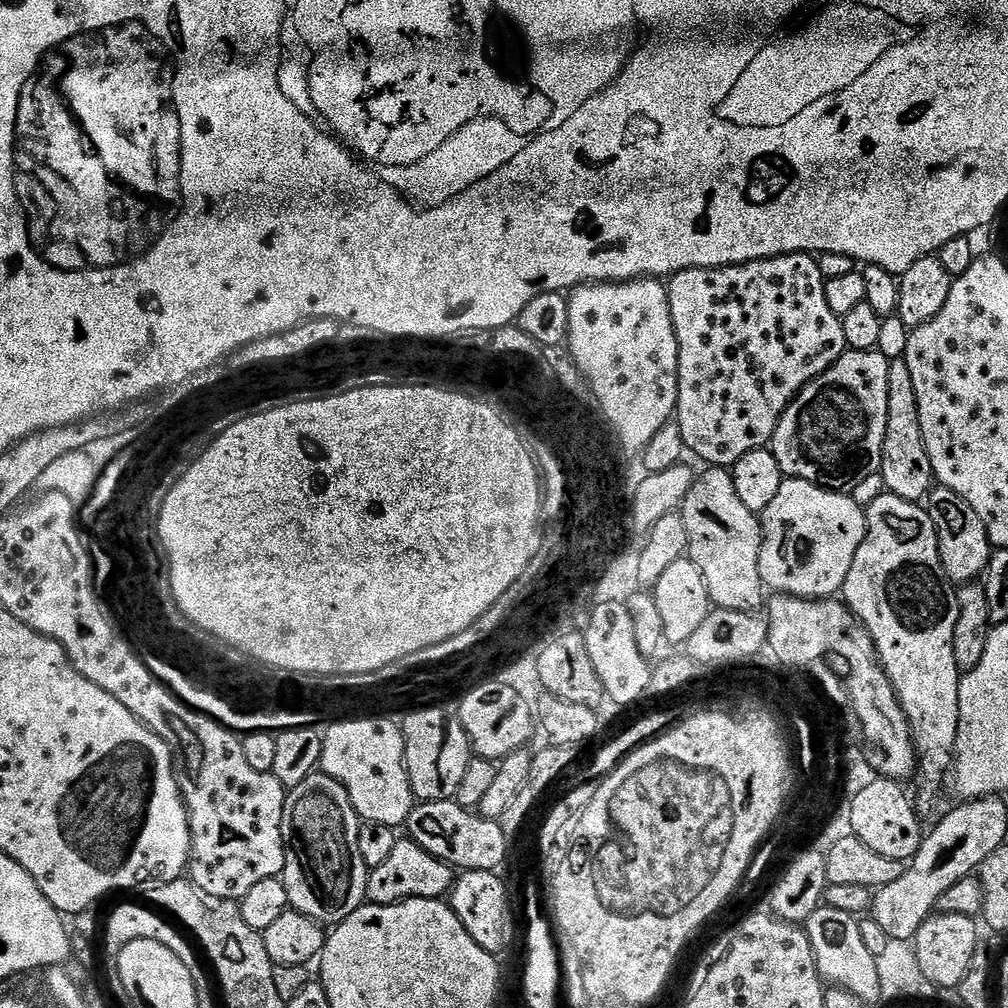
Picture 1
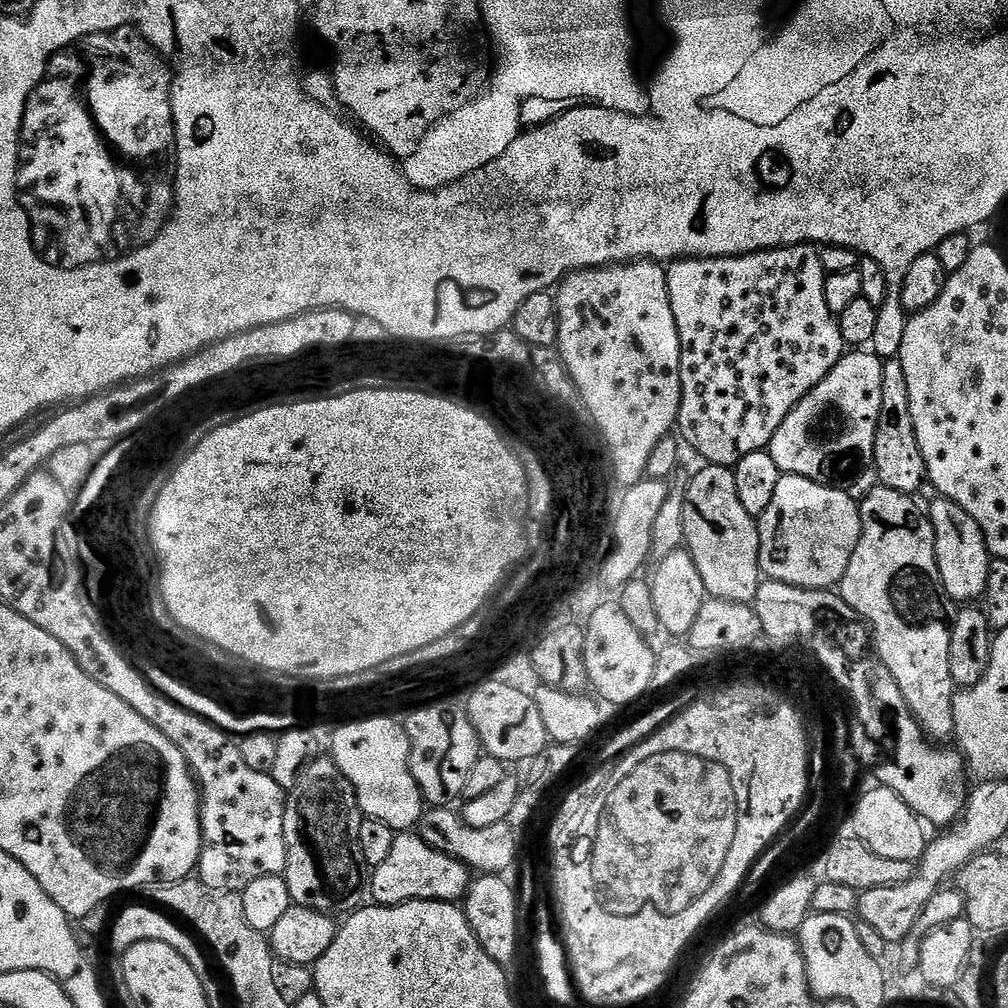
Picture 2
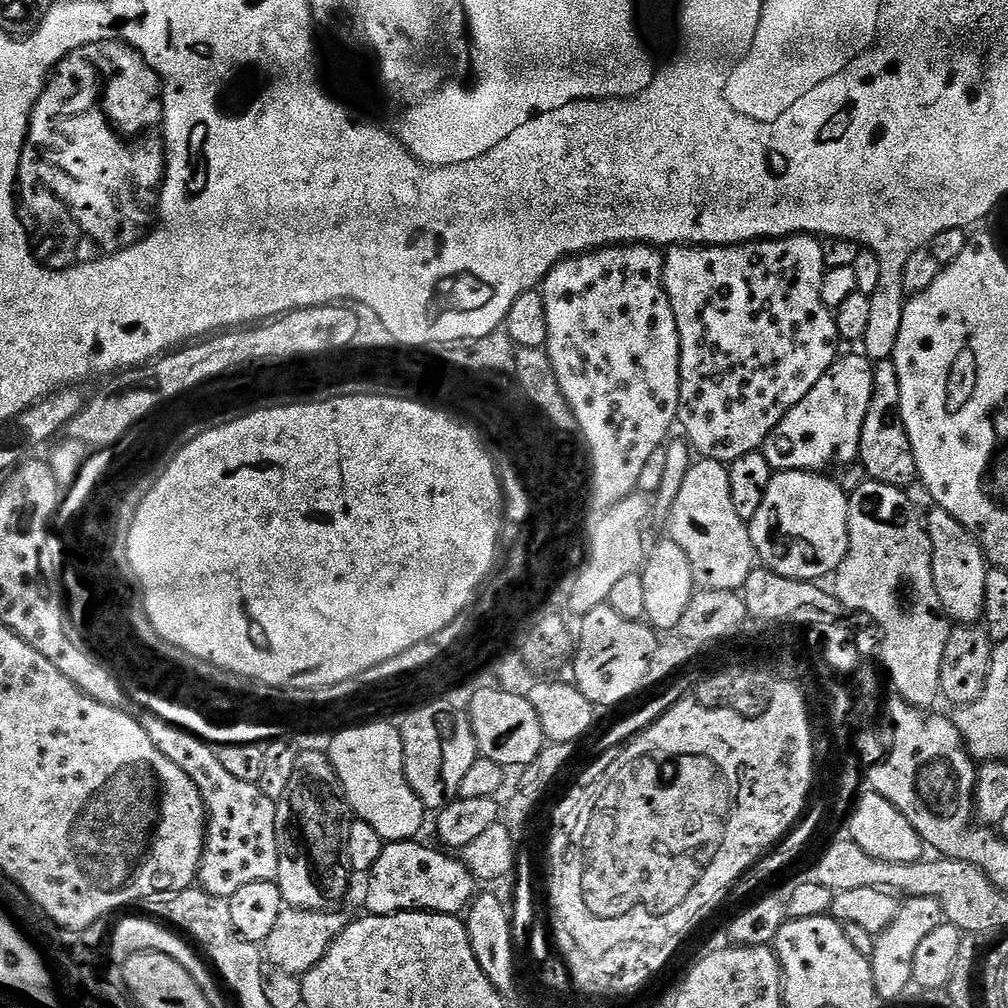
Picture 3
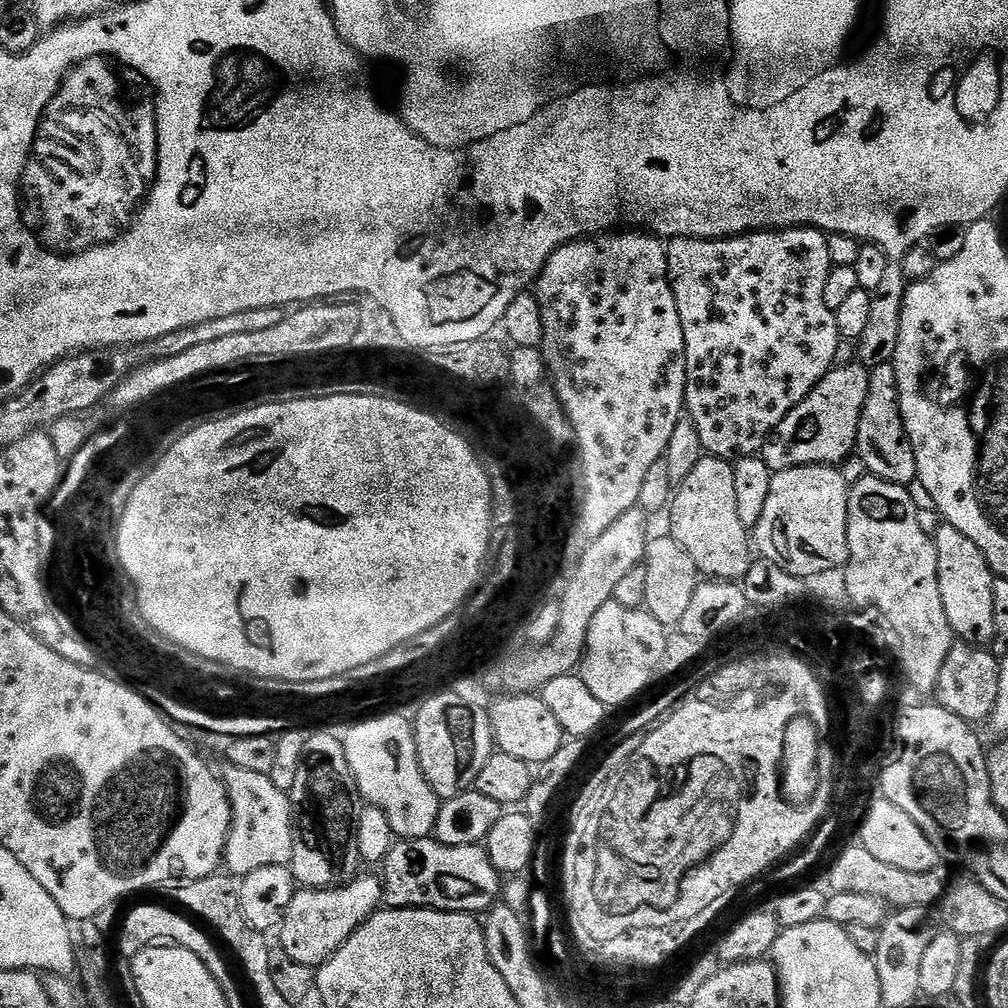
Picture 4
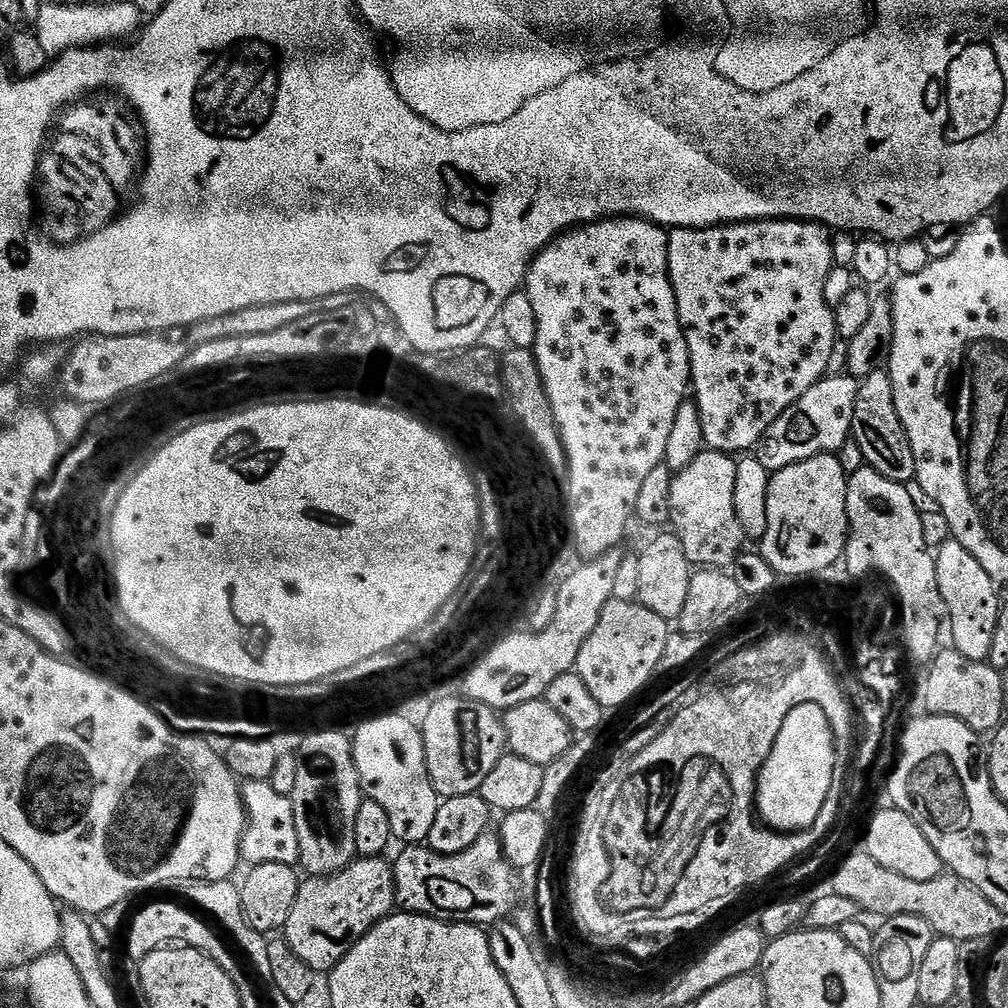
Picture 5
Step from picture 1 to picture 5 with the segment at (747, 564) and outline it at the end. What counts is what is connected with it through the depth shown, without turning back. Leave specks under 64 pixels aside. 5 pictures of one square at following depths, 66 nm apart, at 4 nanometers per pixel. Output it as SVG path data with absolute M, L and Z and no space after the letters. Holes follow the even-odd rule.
M705 450L690 462L681 472L675 473L670 486L670 521L671 531L682 542L682 550L688 556L689 564L700 568L717 570L731 569L736 557L746 544L746 537L740 529L738 514L734 514L734 478L736 460L729 453Z

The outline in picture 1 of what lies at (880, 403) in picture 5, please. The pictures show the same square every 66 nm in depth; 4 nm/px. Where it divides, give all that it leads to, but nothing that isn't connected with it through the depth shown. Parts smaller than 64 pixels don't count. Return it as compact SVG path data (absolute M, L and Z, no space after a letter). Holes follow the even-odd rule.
M904 359L891 361L888 369L890 390L886 410L886 442L882 446L882 466L879 472L887 491L898 498L924 502L934 487L934 477L930 454L926 454L926 442L922 442L922 422L918 422L918 394L914 394L910 366L906 366Z

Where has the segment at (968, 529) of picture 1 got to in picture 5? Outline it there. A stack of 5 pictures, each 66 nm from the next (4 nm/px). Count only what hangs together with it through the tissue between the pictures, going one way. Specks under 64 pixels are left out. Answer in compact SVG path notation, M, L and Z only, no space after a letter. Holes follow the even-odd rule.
M945 539L940 549L935 549L936 581L940 602L946 613L946 624L952 627L951 647L971 660L987 661L990 646L994 646L994 630L998 626L998 610L1002 592L998 585L982 570L978 558L957 540Z

